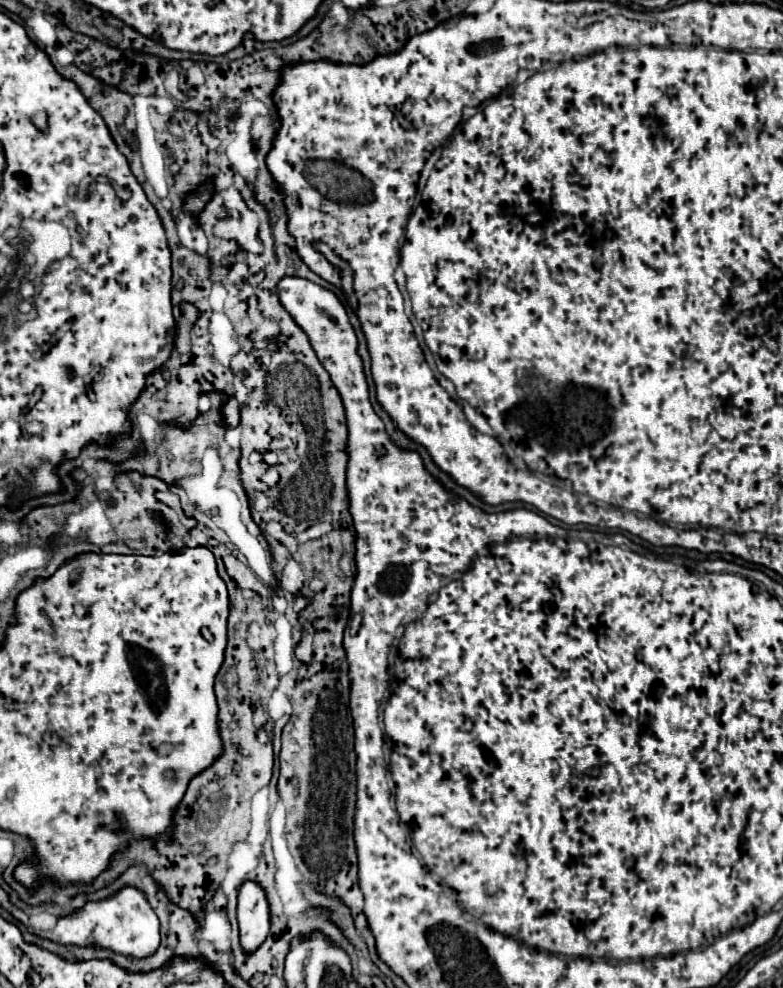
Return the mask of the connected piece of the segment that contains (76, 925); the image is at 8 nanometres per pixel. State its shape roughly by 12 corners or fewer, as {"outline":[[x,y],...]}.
{"outline":[[139,887],[59,917],[37,935],[147,957],[159,919]]}

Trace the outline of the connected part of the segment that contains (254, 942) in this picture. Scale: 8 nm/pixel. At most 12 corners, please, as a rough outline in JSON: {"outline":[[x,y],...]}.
{"outline":[[245,881],[237,905],[241,945],[255,951],[271,927],[265,889]]}

